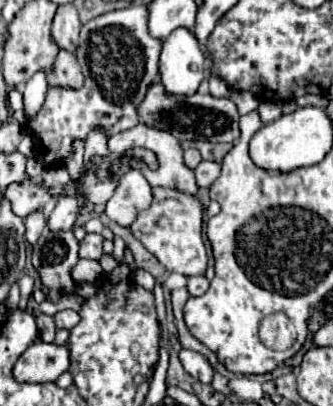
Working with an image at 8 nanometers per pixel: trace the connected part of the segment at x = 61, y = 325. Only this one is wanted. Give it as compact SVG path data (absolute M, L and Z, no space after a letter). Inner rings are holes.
M60 311L54 315L56 329L68 329L70 331L78 321L80 321L80 317L76 311Z

